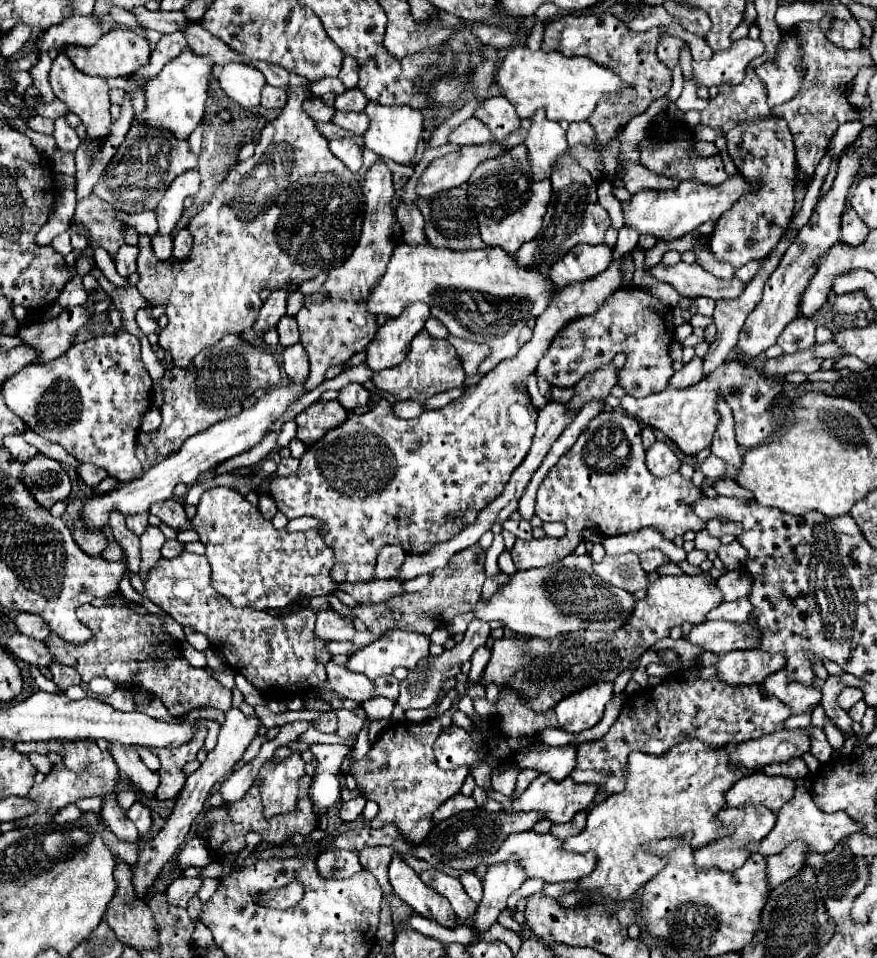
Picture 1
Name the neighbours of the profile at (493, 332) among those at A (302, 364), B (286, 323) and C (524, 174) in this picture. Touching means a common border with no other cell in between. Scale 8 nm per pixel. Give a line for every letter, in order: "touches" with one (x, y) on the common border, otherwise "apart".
A: apart
B: apart
C: touches (503, 249)

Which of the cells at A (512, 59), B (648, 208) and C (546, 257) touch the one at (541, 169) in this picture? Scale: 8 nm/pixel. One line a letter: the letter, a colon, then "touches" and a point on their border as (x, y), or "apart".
A: touches (545, 115)
B: apart
C: touches (556, 163)

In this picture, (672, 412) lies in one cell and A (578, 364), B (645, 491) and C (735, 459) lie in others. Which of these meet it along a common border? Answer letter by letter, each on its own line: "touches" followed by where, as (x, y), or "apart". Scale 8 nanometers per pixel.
A: touches (645, 396)
B: touches (632, 416)
C: touches (719, 422)

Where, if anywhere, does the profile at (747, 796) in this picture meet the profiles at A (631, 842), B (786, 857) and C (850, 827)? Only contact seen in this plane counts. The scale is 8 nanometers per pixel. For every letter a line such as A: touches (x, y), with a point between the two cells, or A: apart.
A: touches (732, 786)
B: apart
C: touches (788, 801)

